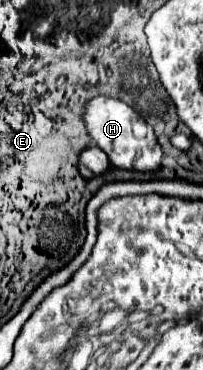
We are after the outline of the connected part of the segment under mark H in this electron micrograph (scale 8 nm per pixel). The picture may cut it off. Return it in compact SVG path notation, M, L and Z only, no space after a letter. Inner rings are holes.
M98 95L86 101L82 121L90 139L108 155L112 165L122 169L138 169L138 171L154 171L160 167L162 147L158 145L152 127L144 123L144 119L124 101Z

